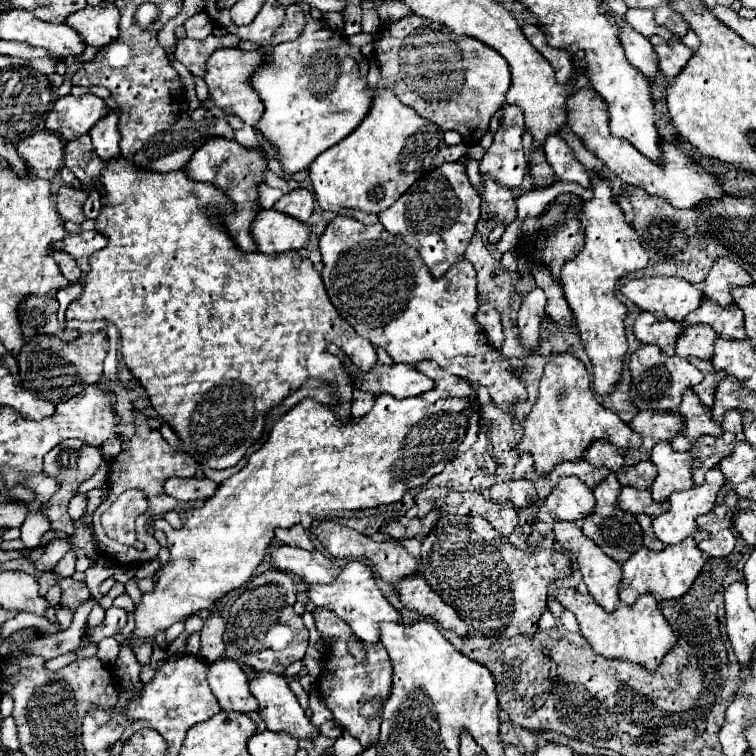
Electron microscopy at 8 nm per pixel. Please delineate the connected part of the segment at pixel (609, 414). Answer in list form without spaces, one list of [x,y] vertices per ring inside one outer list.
[[[554,353],[546,359],[544,375],[538,385],[538,397],[532,411],[524,419],[524,435],[518,443],[520,453],[534,457],[538,475],[546,475],[560,461],[582,457],[584,449],[596,441],[606,439],[616,447],[640,447],[640,435],[624,423],[612,409],[600,405],[590,391],[590,375],[574,353]]]

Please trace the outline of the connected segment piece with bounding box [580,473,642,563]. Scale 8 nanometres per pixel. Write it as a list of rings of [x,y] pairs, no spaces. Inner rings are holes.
[[[610,473],[604,481],[600,481],[600,485],[596,485],[594,489],[594,497],[596,497],[596,509],[592,513],[592,517],[584,517],[584,521],[580,521],[580,529],[584,531],[586,537],[590,537],[608,557],[612,557],[618,563],[624,563],[634,551],[638,551],[642,547],[642,529],[636,523],[636,517],[630,513],[624,513],[616,501],[616,495],[620,493],[620,483],[616,479],[616,473]]]

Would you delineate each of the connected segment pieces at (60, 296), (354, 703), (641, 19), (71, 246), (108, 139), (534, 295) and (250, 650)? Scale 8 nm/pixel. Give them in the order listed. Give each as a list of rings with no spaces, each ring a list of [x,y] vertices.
[[[78,281],[72,283],[72,285],[68,285],[68,287],[64,287],[64,289],[58,289],[58,291],[56,291],[56,299],[58,299],[58,303],[60,303],[58,321],[60,321],[62,327],[66,327],[66,319],[64,319],[66,307],[68,307],[72,301],[76,301],[76,299],[80,297],[80,293],[82,293],[82,285],[80,285]]]
[[[316,607],[316,611],[312,611],[312,615],[316,621],[316,631],[320,633],[320,639],[326,643],[326,663],[330,665],[322,673],[322,679],[326,679],[326,689],[318,689],[320,697],[326,703],[326,707],[332,711],[332,717],[342,727],[342,731],[348,731],[352,737],[356,737],[364,749],[374,747],[378,741],[382,715],[364,717],[360,713],[360,707],[364,707],[372,699],[378,699],[380,705],[384,705],[384,701],[388,701],[388,691],[392,691],[392,665],[388,661],[388,653],[380,641],[372,643],[372,645],[362,643],[364,651],[366,651],[366,659],[356,661],[348,653],[348,641],[354,637],[352,629],[340,617],[336,617],[332,611]]]
[[[628,9],[626,21],[630,21],[632,29],[636,29],[638,33],[642,33],[642,35],[646,35],[646,37],[660,35],[660,37],[664,37],[666,41],[670,41],[672,37],[676,37],[670,29],[658,27],[658,25],[654,23],[654,13],[652,13],[652,11],[646,11],[646,9]]]
[[[82,231],[76,235],[66,235],[62,241],[54,243],[54,249],[70,253],[74,259],[90,255],[92,251],[100,251],[106,245],[106,237],[98,231]]]
[[[110,109],[104,119],[100,119],[92,129],[90,137],[100,159],[108,161],[120,155],[120,131],[118,131],[118,111]]]
[[[534,285],[520,303],[520,311],[518,311],[518,331],[522,337],[522,343],[526,347],[536,347],[538,339],[540,339],[540,321],[544,315],[544,307],[546,307],[546,295],[544,291]]]
[[[274,569],[256,575],[250,587],[244,589],[242,595],[230,607],[228,625],[224,631],[224,643],[226,643],[224,657],[236,661],[242,659],[248,667],[258,671],[284,673],[290,663],[304,657],[308,647],[308,629],[304,627],[302,619],[294,613],[292,609],[294,603],[296,603],[296,587],[290,575]]]

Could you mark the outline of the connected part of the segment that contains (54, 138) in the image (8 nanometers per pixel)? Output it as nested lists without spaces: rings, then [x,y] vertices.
[[[40,131],[18,145],[20,159],[28,165],[28,175],[38,179],[52,179],[60,167],[64,157],[64,143],[58,135]]]

